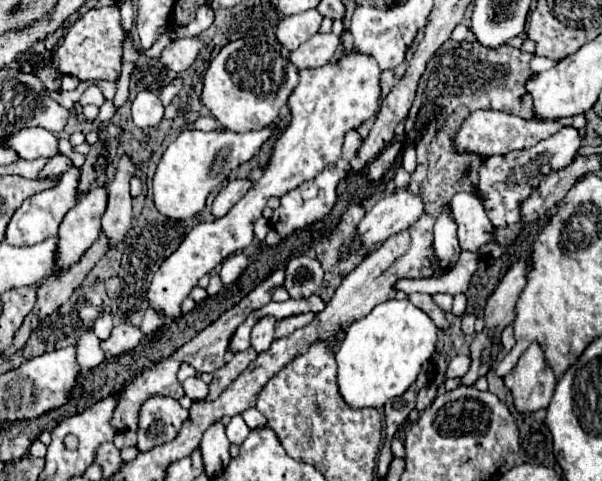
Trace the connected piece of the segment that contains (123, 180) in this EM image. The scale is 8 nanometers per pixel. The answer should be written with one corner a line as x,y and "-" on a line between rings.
123,155
119,159
117,171
113,175
113,181
107,185
109,191
109,205
101,219
103,233
109,237
109,245
115,247
127,233
131,225
131,193
129,193
129,181
135,173
135,163
131,155

